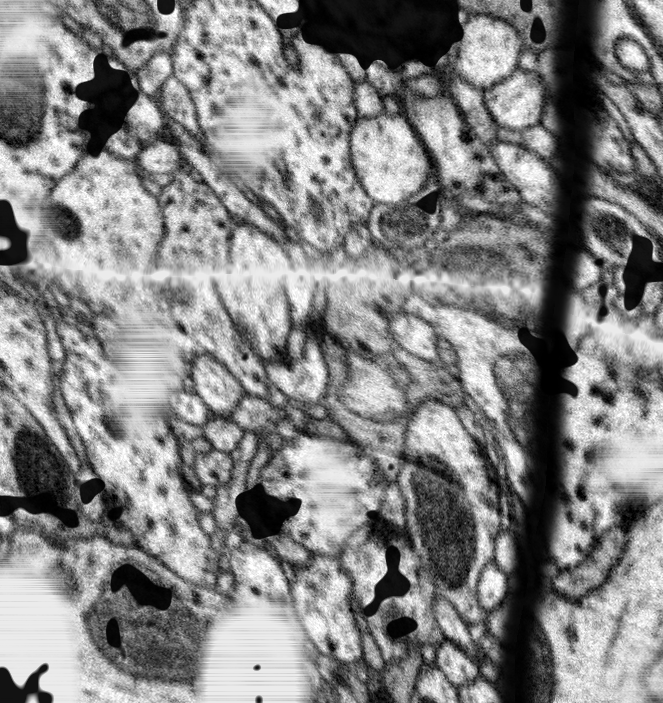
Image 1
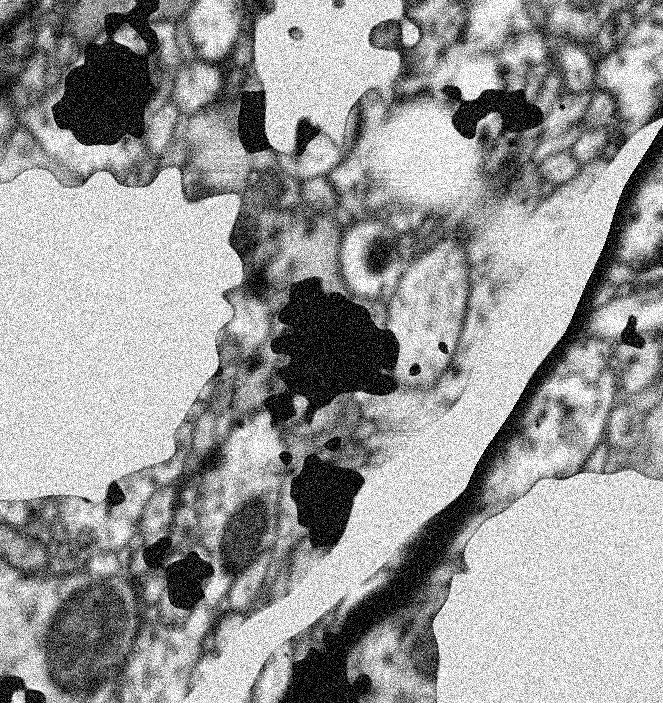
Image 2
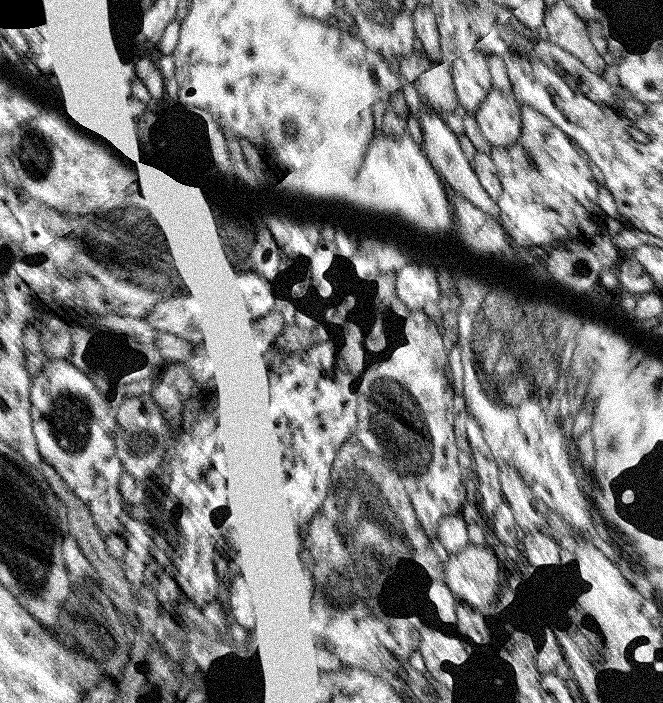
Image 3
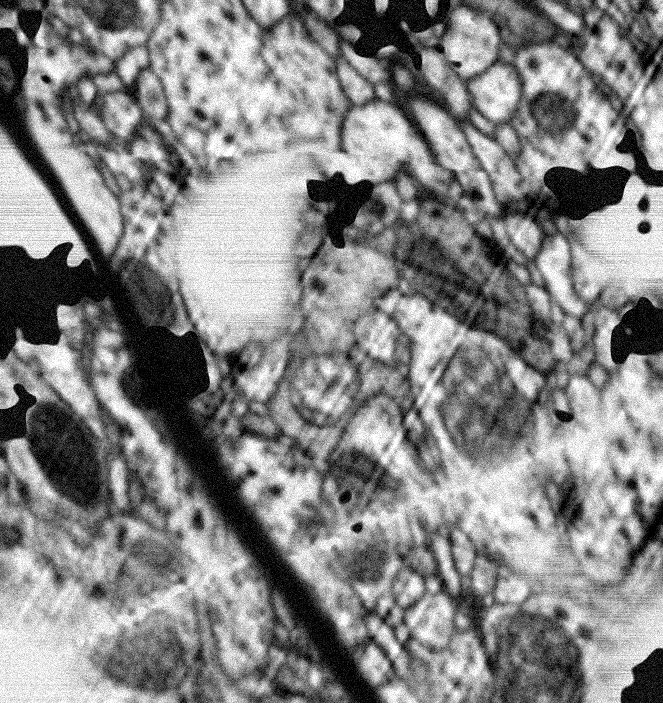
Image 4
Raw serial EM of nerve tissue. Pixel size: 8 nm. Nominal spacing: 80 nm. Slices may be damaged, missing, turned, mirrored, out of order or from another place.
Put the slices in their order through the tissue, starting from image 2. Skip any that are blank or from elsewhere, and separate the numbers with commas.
2, 1, 4, 3

